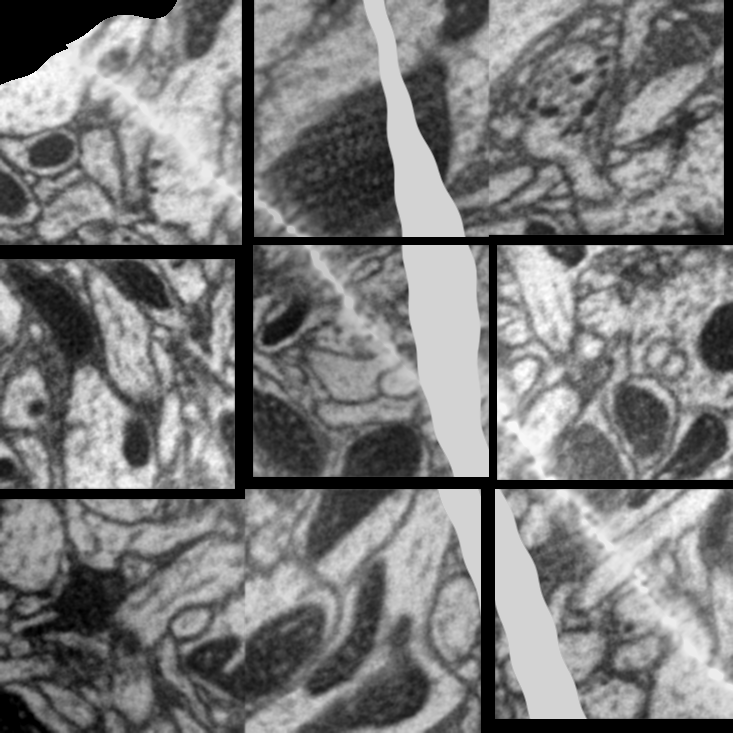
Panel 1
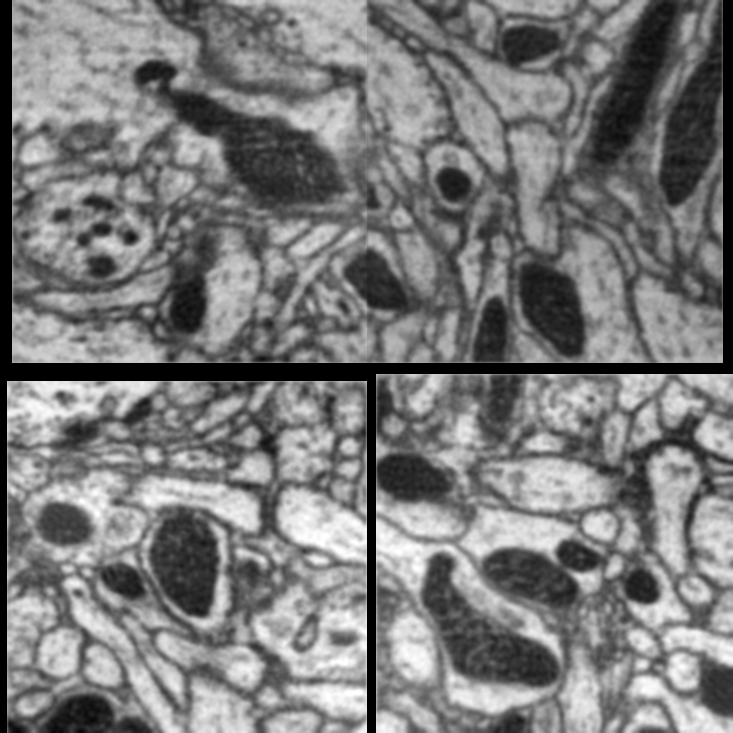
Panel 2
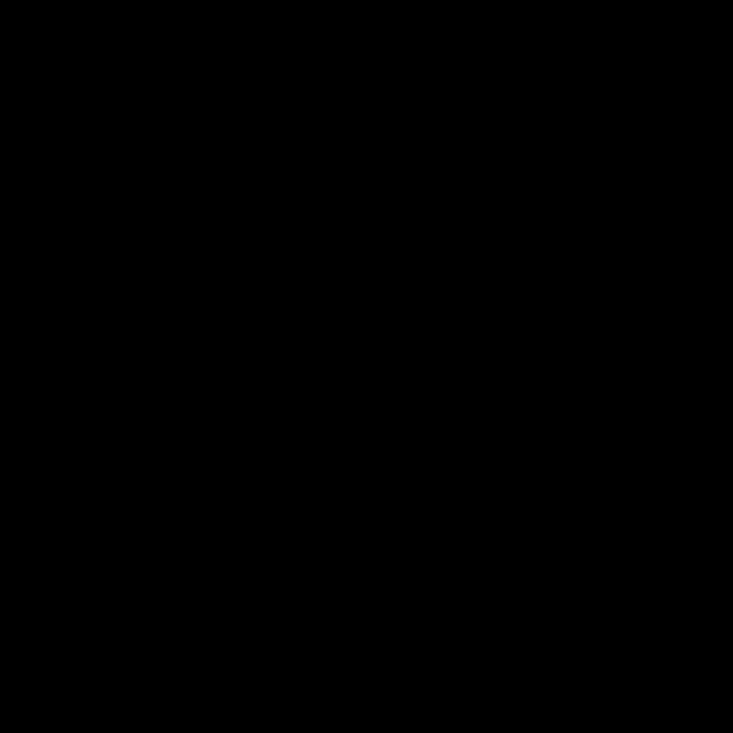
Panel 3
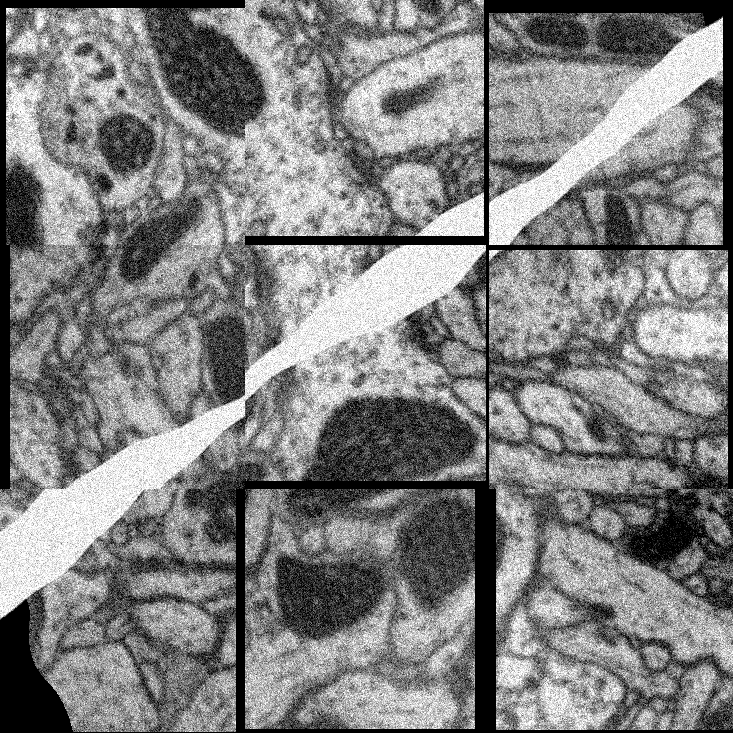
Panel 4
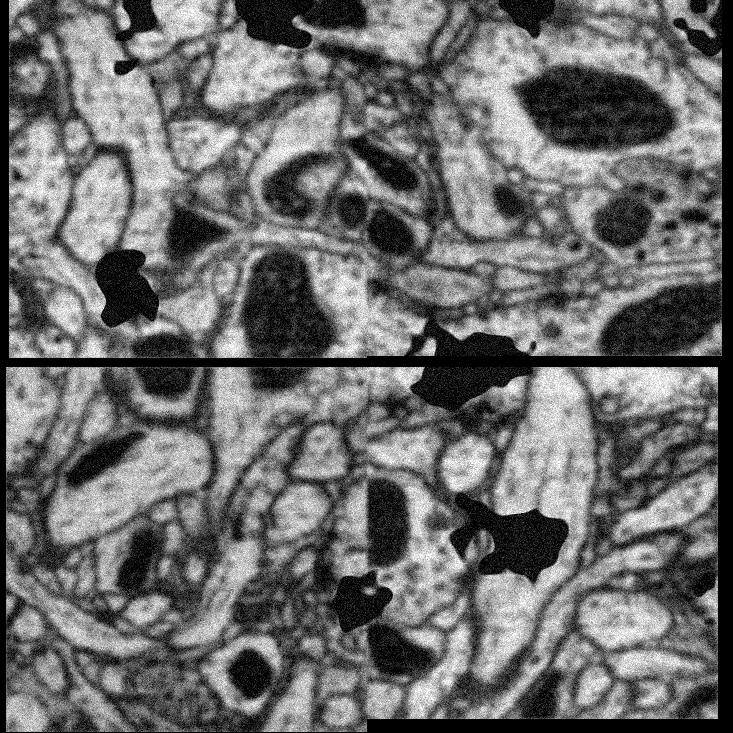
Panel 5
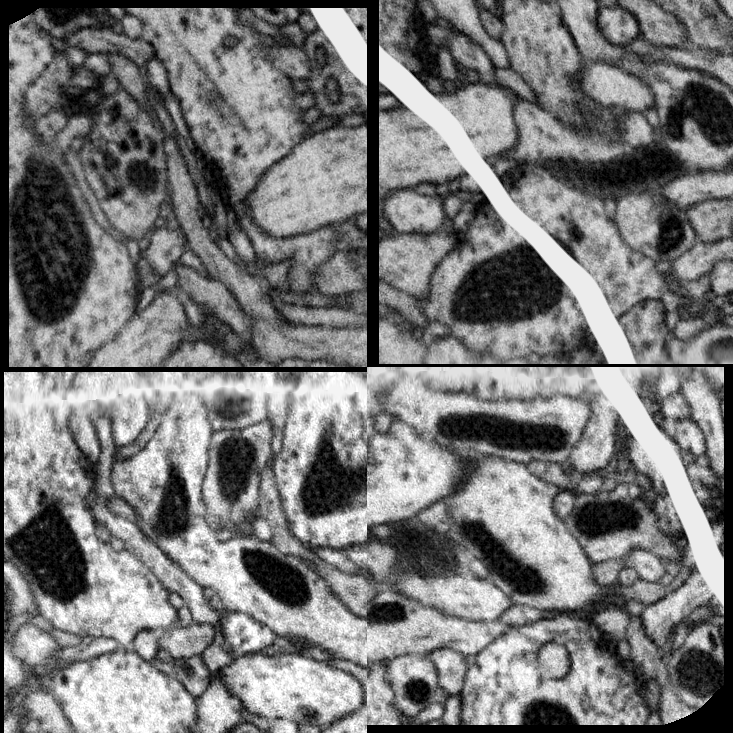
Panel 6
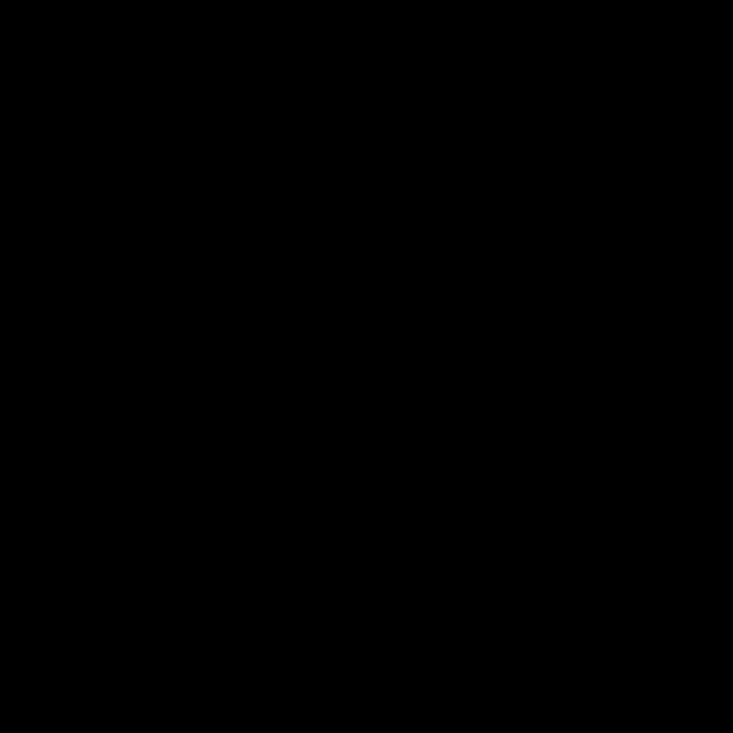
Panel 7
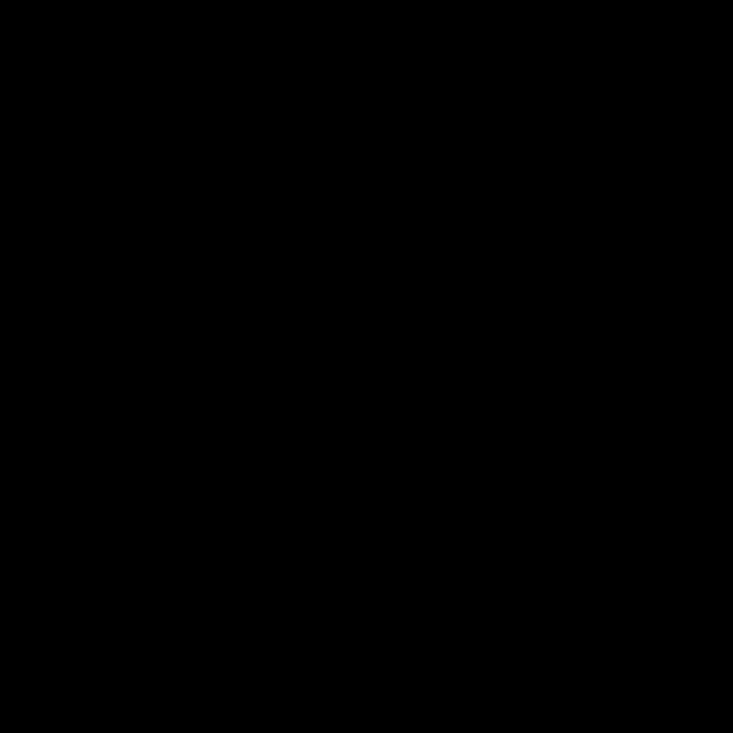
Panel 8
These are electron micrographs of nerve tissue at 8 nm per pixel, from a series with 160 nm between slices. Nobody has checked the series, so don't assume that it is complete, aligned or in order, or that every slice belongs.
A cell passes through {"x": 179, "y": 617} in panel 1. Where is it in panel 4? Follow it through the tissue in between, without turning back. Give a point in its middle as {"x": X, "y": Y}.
{"x": 606, "y": 521}

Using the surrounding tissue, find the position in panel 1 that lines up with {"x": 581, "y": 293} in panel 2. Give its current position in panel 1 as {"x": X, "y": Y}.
{"x": 103, "y": 405}

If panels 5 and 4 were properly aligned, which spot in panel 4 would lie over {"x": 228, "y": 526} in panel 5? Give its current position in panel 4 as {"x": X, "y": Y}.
{"x": 579, "y": 457}

